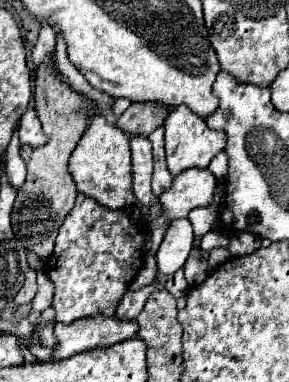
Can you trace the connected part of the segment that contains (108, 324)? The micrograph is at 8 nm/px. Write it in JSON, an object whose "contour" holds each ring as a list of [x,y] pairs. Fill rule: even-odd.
{"contour":[[[88,316],[70,324],[56,324],[58,346],[54,348],[54,360],[70,358],[78,352],[108,348],[116,342],[130,340],[138,332],[136,320],[118,320],[116,316]]]}

